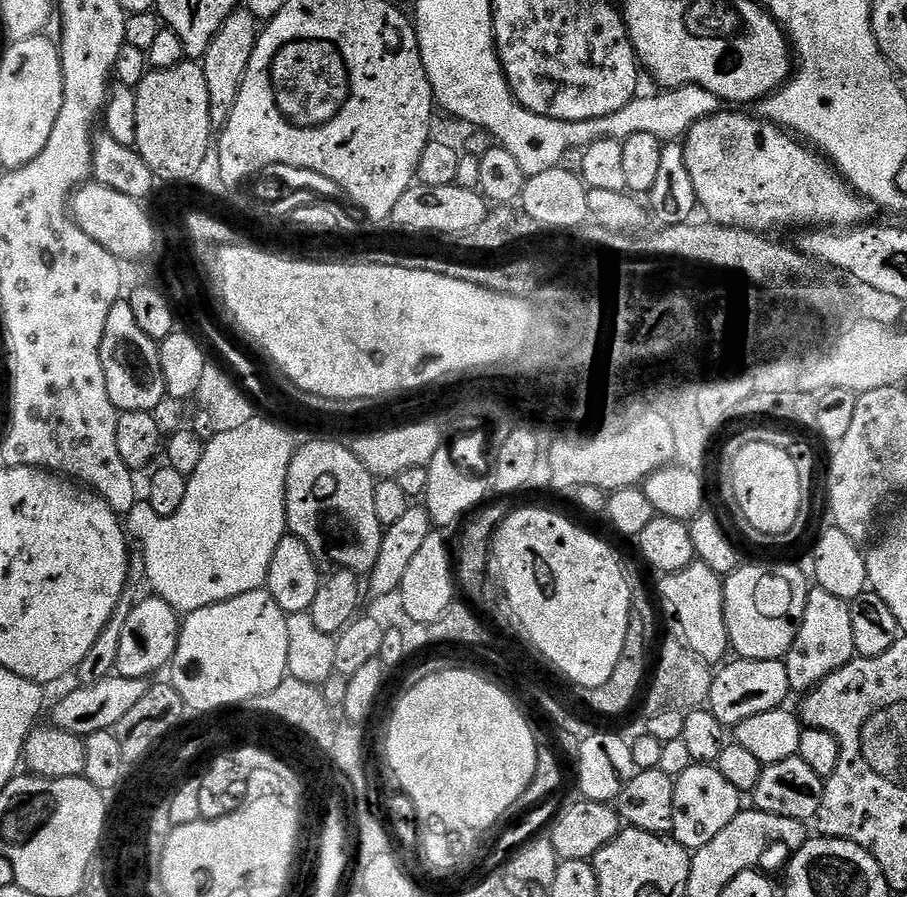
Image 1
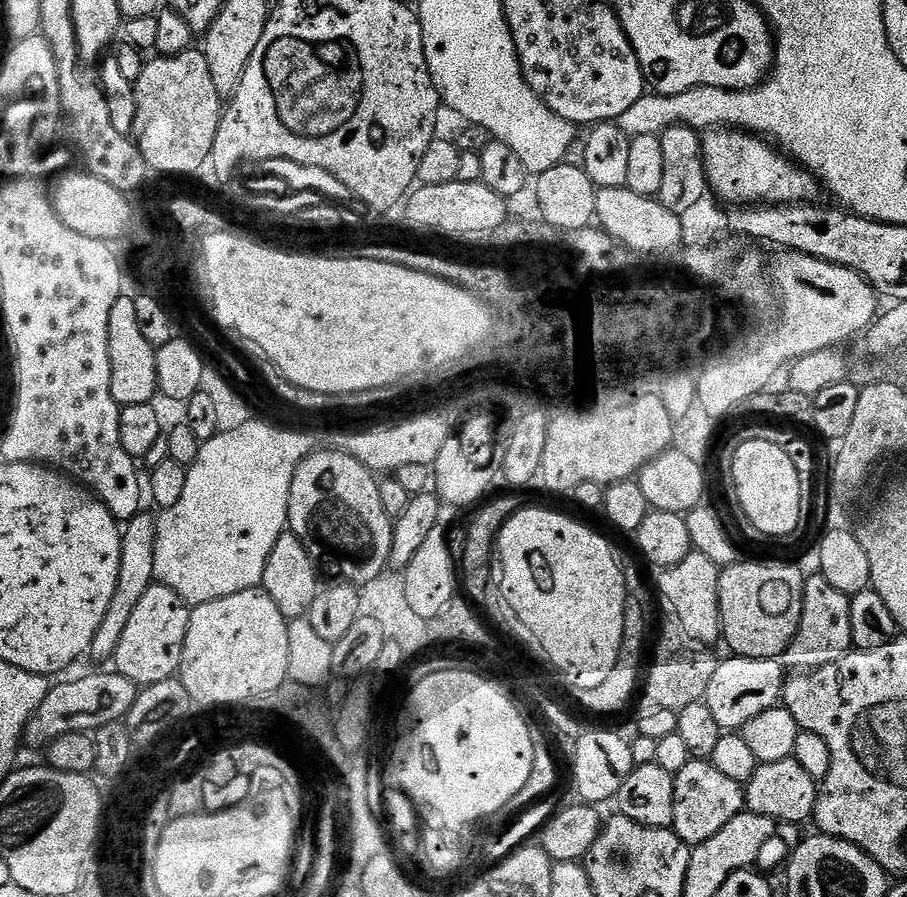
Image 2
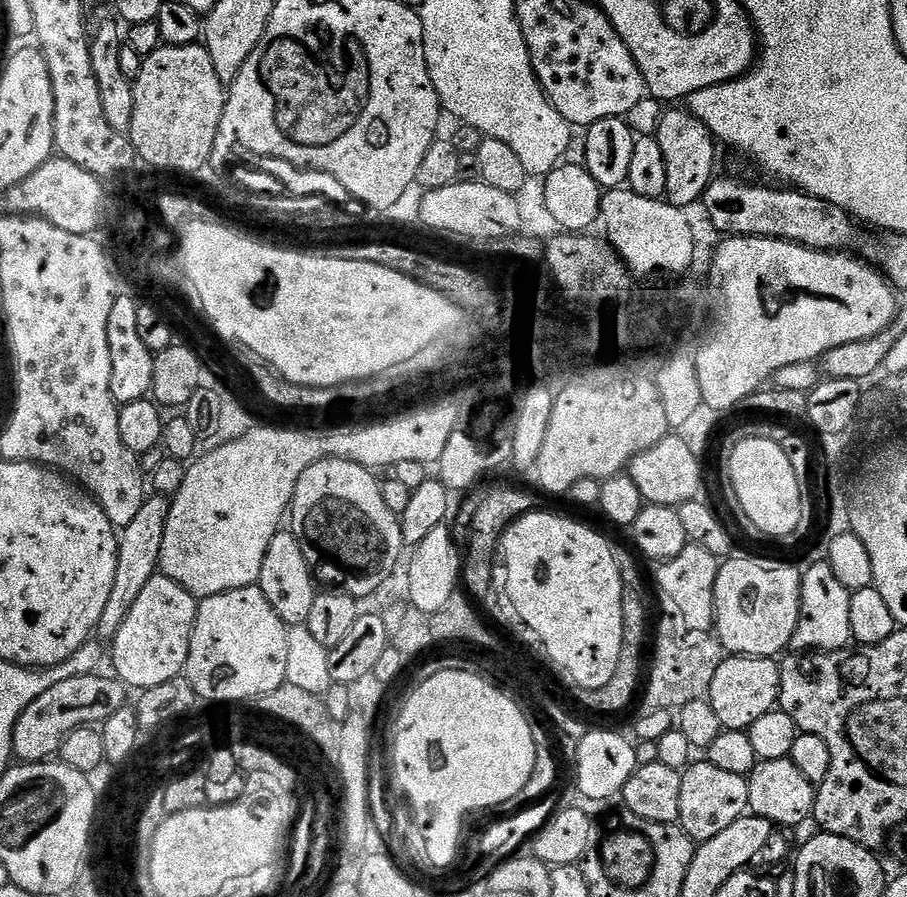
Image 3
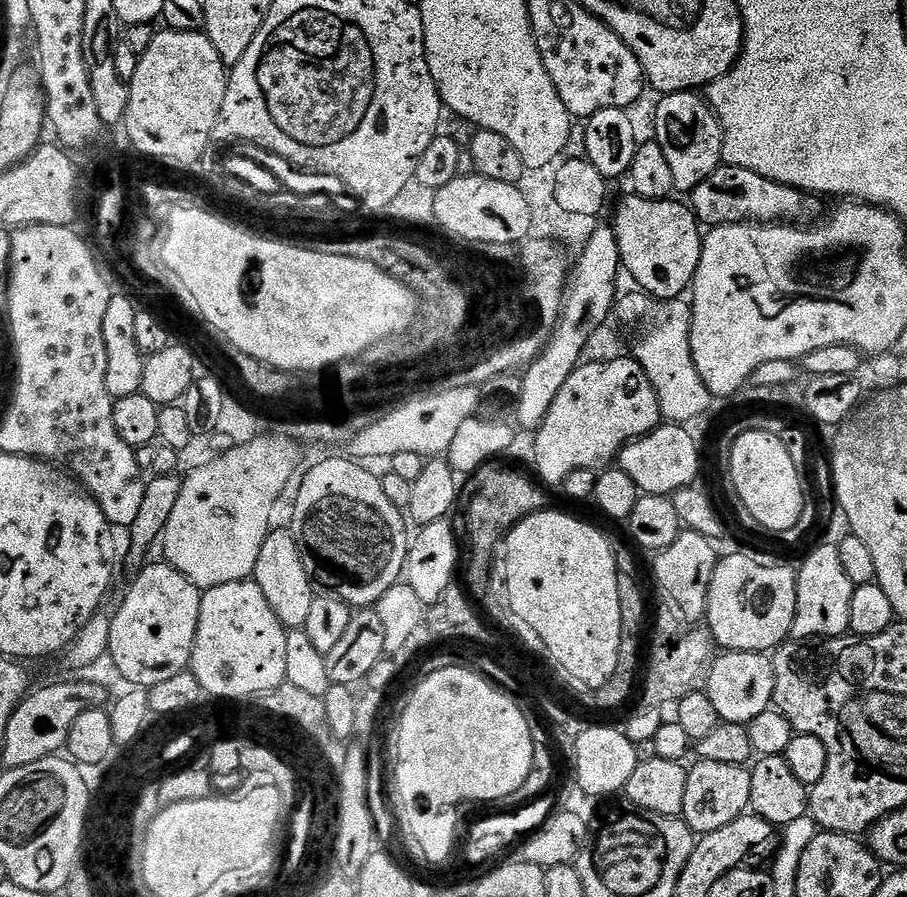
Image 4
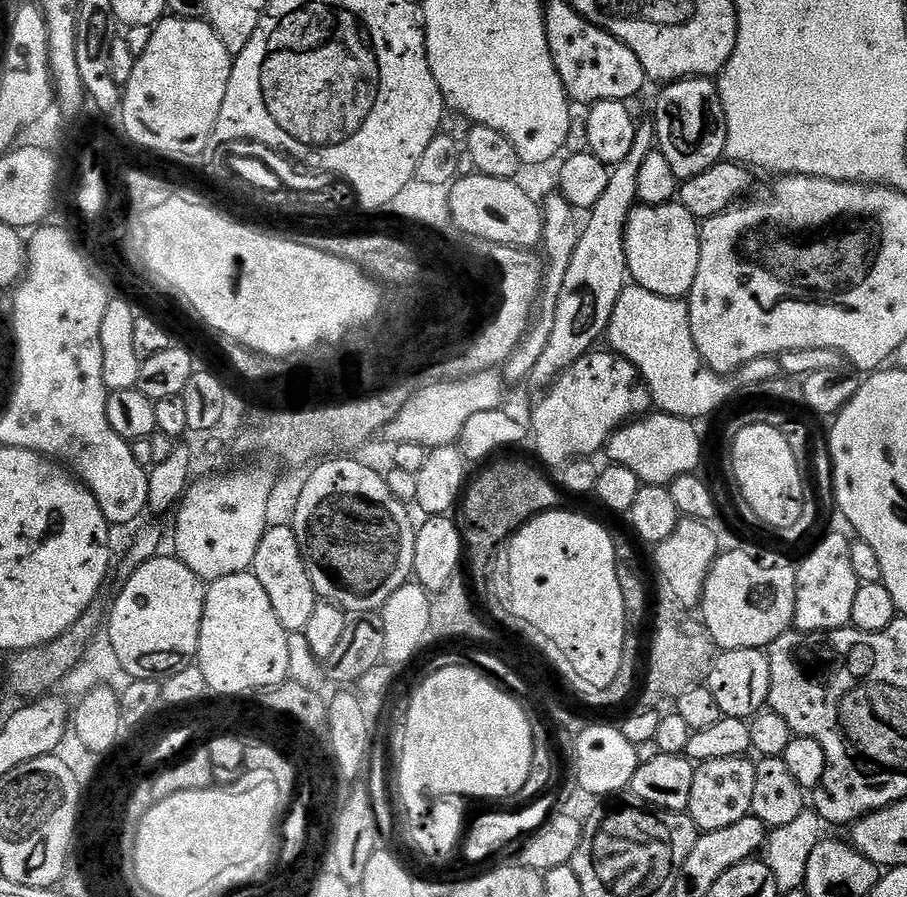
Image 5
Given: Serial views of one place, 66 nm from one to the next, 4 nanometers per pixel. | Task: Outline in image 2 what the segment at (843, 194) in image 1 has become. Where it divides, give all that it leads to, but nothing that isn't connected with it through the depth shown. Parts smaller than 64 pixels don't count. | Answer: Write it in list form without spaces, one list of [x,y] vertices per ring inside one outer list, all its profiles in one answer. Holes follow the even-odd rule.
[[[718,128],[709,131],[702,143],[708,187],[721,201],[729,200],[729,205],[759,205],[761,202],[765,205],[794,205],[817,199],[818,181],[815,175],[753,133]]]

